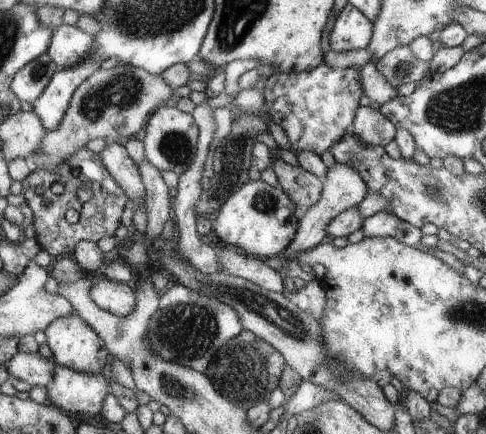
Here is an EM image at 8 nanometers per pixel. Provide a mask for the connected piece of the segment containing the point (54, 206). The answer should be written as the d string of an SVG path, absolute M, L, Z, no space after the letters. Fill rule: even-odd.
M87 148L78 150L72 158L68 158L58 168L34 169L22 182L22 195L26 204L33 212L31 222L35 229L35 238L50 256L66 256L73 254L75 247L82 241L97 243L101 238L111 237L116 228L120 226L120 214L124 210L124 204L128 202L126 191L114 180L114 177L106 170L98 153ZM58 182L64 186L64 192L53 194L50 186ZM76 186L88 186L92 190L92 198L81 204L74 196ZM48 200L48 204L44 204ZM68 210L76 210L80 215L78 222L71 224L64 215Z

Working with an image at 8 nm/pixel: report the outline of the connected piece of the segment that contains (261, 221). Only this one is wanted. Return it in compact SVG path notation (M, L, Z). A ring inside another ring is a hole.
M262 179L246 181L234 194L230 194L214 215L213 226L221 244L238 247L246 256L267 259L278 257L297 234L297 204L280 185L270 186Z

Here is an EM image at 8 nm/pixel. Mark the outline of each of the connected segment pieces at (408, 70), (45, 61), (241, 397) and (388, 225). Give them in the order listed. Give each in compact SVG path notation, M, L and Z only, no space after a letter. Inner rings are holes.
M410 45L399 46L394 48L392 52L388 52L386 56L382 56L378 62L376 62L376 68L378 72L384 75L384 78L388 80L388 84L391 84L395 89L407 82L420 82L430 73L429 64L421 61L417 54L413 52Z
M44 53L16 72L10 88L18 100L32 103L42 94L56 72L58 72L56 64L47 53Z
M243 330L220 348L210 368L206 368L205 374L222 396L228 397L238 405L248 406L269 400L272 390L280 384L283 367L283 356L278 350L254 336L252 332Z
M379 211L365 218L362 227L366 237L395 238L398 242L417 249L423 236L419 228L387 211Z

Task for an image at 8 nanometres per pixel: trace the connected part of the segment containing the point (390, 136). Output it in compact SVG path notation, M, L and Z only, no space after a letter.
M368 105L358 107L352 131L358 142L383 147L394 140L397 128L380 112L380 109Z

